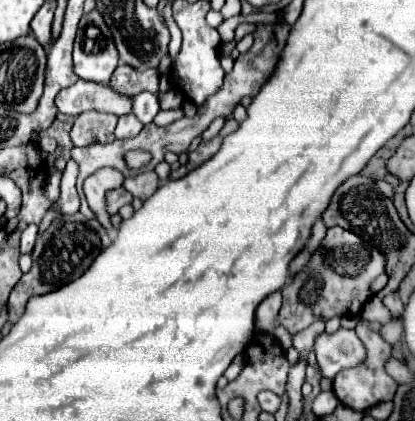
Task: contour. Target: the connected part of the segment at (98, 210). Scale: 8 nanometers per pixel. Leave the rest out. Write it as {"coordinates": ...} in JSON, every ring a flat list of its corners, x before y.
{"coordinates":[[103,168,103,170,97,170,95,174,91,174,83,182,83,192,89,202,89,208,95,212,97,220,103,226,107,226,107,232,111,238,115,238,115,228,111,226,111,220,109,220,109,212,105,206,105,194,107,194,107,190,121,188,123,180,125,180,123,174,117,172,115,168]]}

